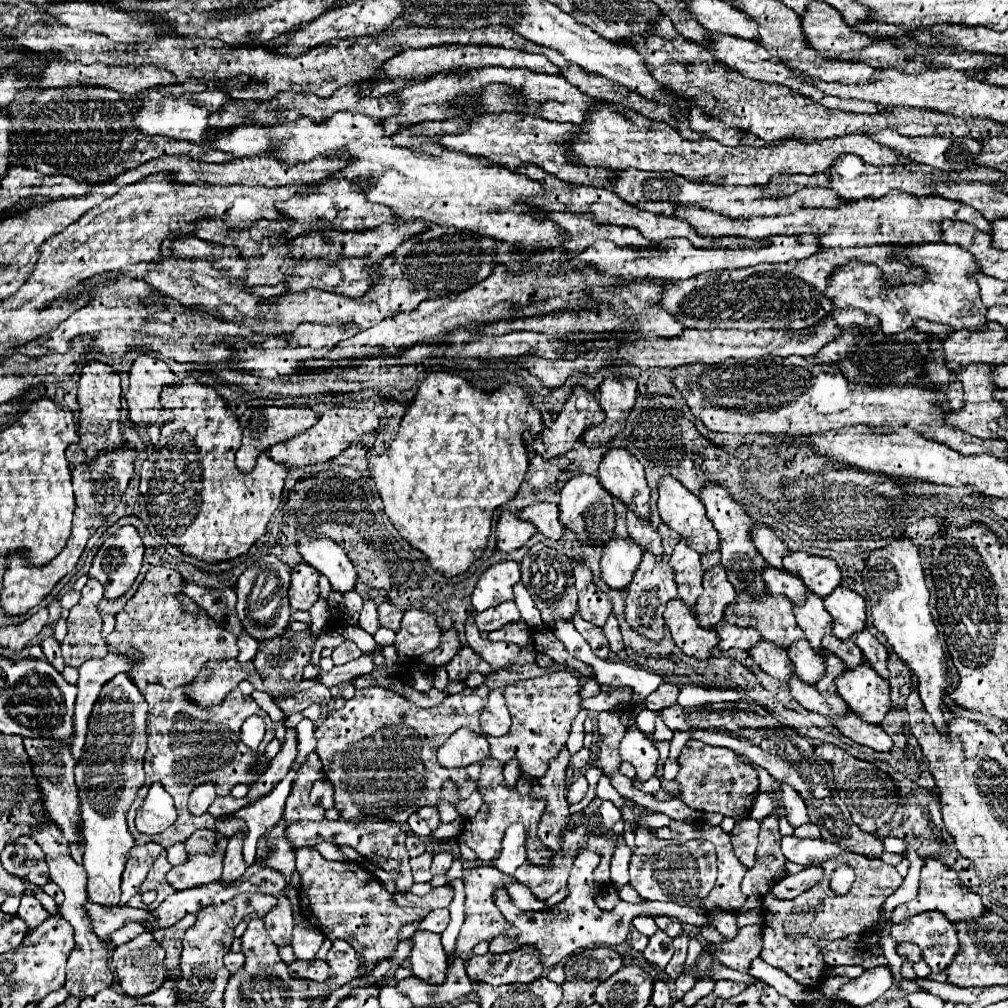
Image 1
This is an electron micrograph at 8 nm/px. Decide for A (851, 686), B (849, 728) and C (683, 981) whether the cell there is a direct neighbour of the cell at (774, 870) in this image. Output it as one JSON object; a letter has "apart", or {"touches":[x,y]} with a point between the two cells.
{"A":"apart","B":"apart","C":"apart"}

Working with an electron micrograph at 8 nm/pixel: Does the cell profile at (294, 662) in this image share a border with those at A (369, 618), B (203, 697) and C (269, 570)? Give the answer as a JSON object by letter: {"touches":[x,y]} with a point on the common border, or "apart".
{"A":"apart","B":{"touches":[259,675]},"C":{"touches":[275,636]}}

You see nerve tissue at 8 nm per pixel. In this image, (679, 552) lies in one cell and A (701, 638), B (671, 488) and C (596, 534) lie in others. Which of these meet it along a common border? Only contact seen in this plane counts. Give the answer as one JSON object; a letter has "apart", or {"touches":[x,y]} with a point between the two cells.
{"A":{"touches":[685,603]},"B":{"touches":[691,546]},"C":"apart"}

